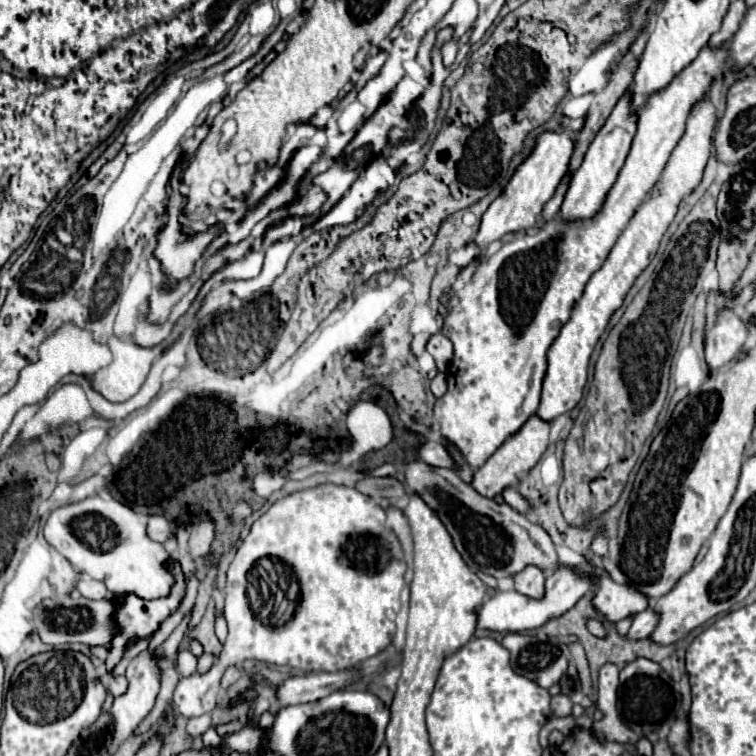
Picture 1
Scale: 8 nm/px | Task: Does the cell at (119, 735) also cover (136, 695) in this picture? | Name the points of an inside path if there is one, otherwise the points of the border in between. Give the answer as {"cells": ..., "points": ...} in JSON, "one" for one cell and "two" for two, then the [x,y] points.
{"cells":"one","points":[[123,715]]}

